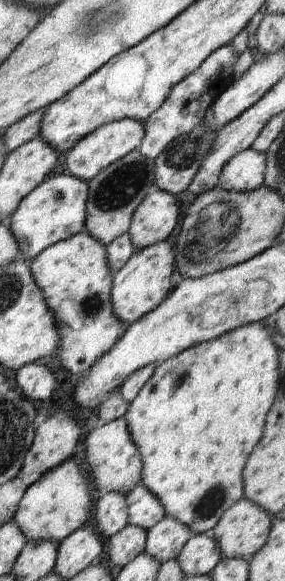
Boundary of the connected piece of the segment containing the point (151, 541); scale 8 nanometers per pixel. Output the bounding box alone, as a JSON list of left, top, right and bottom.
[145,516,194,564]

